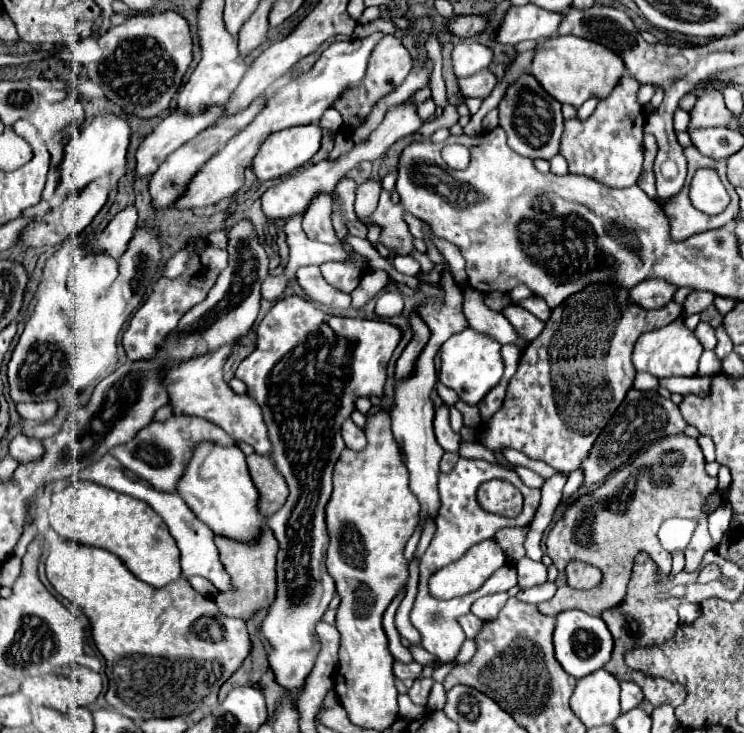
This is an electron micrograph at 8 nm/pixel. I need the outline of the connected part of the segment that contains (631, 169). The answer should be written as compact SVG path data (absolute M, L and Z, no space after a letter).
M625 75L617 91L609 99L599 101L595 113L587 121L569 119L561 137L561 155L569 163L569 173L585 175L607 187L629 187L637 183L643 167L643 107L637 103L639 81Z

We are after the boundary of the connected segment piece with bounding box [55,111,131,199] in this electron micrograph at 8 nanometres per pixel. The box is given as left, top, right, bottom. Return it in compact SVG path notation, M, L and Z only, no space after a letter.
M101 111L97 113L97 117L83 129L83 133L75 139L69 141L65 147L65 157L61 161L61 169L59 169L59 185L55 189L55 195L59 195L61 199L67 199L71 195L77 195L81 189L85 189L91 181L105 177L113 171L123 171L125 169L125 155L127 155L127 145L129 145L129 125L125 119Z

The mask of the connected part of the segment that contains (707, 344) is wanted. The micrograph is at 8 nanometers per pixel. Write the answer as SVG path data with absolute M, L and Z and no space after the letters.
M701 321L701 323L697 325L697 329L695 329L695 337L701 341L703 349L715 349L715 345L717 345L715 329L713 329L709 323L705 323L705 321Z

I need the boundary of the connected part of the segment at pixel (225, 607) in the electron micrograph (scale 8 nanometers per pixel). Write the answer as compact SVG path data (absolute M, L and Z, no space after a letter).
M263 529L261 537L255 543L237 543L225 537L215 537L221 563L225 571L231 577L233 589L228 592L220 592L214 597L219 611L225 617L237 617L237 619L251 619L261 609L267 609L275 601L275 555L277 555L277 541L269 529Z

